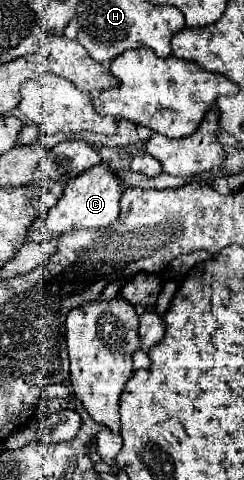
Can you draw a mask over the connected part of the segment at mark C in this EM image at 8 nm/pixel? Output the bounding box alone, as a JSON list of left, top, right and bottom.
[44,162,124,238]

